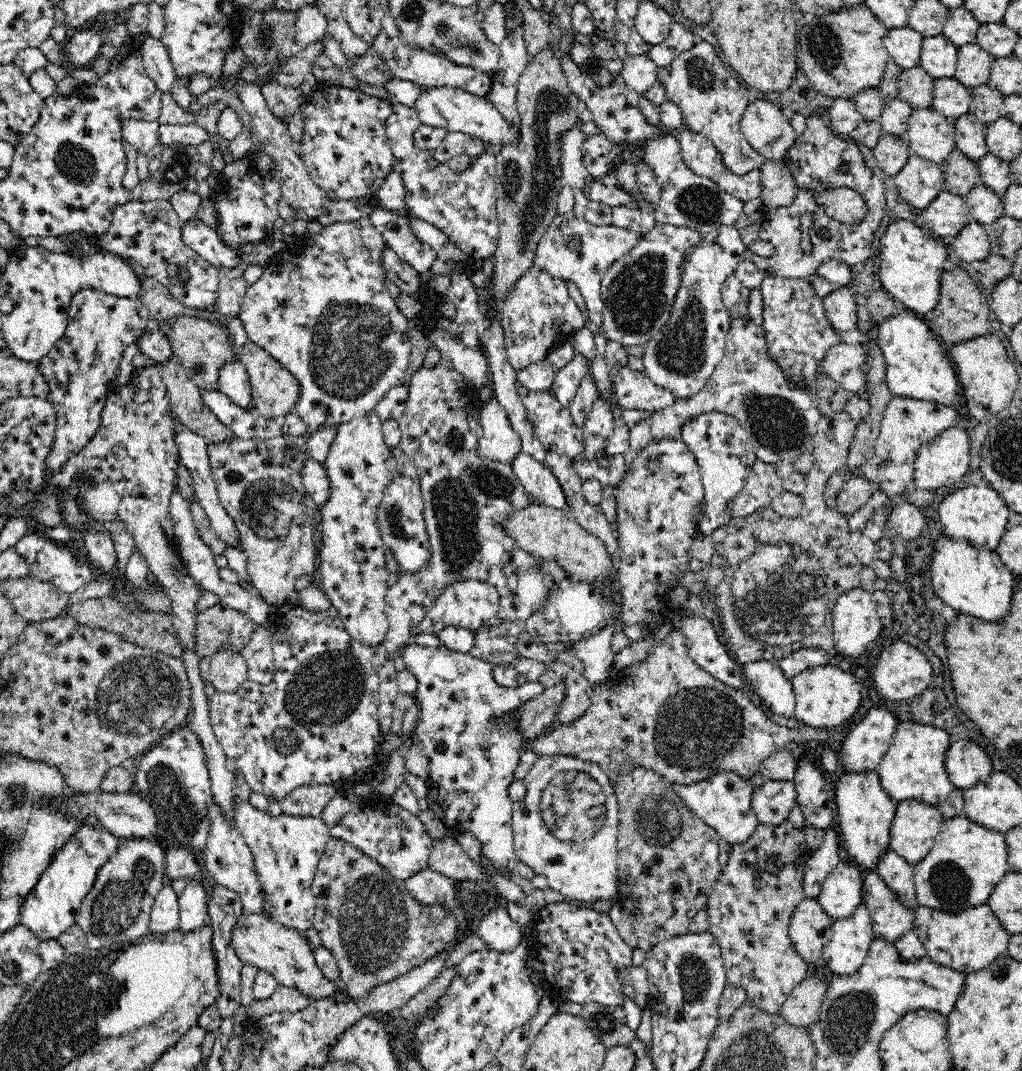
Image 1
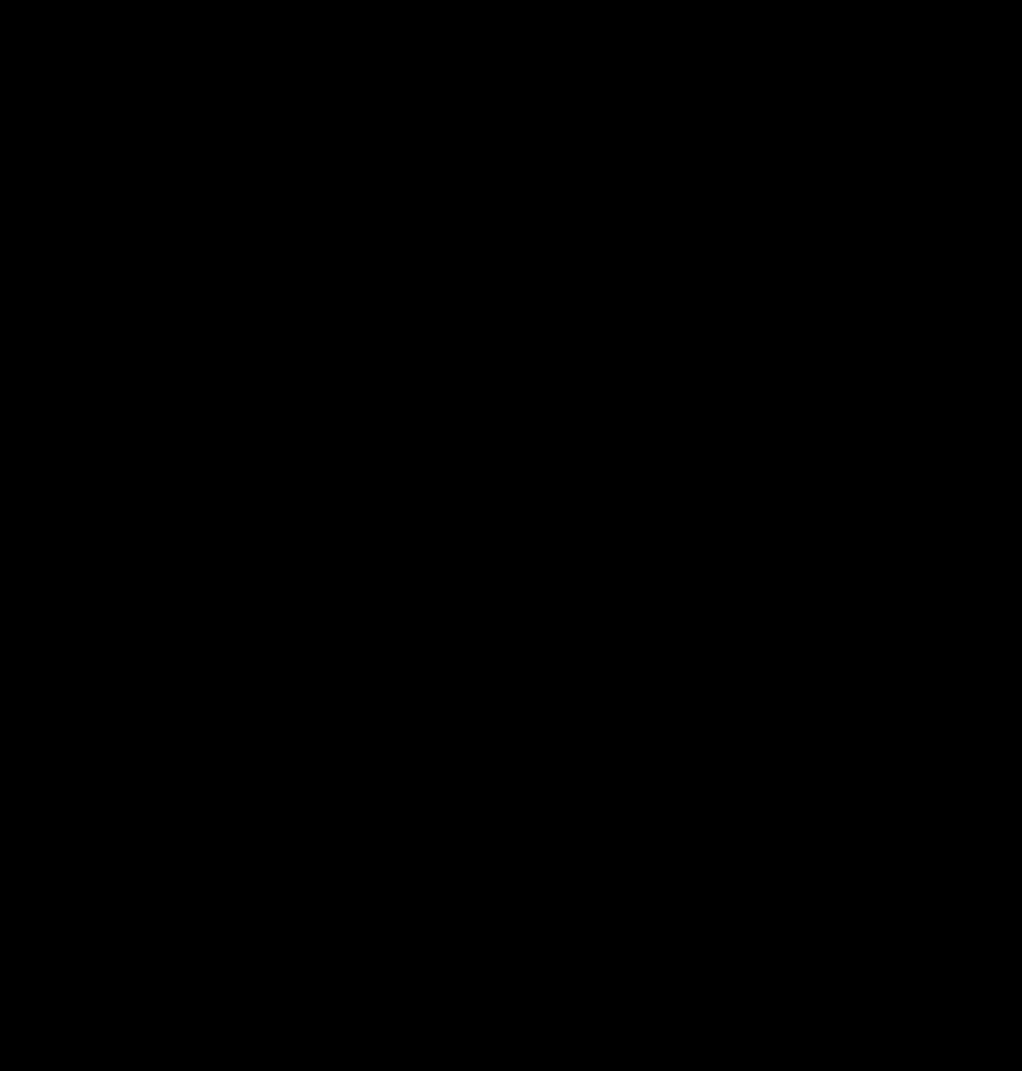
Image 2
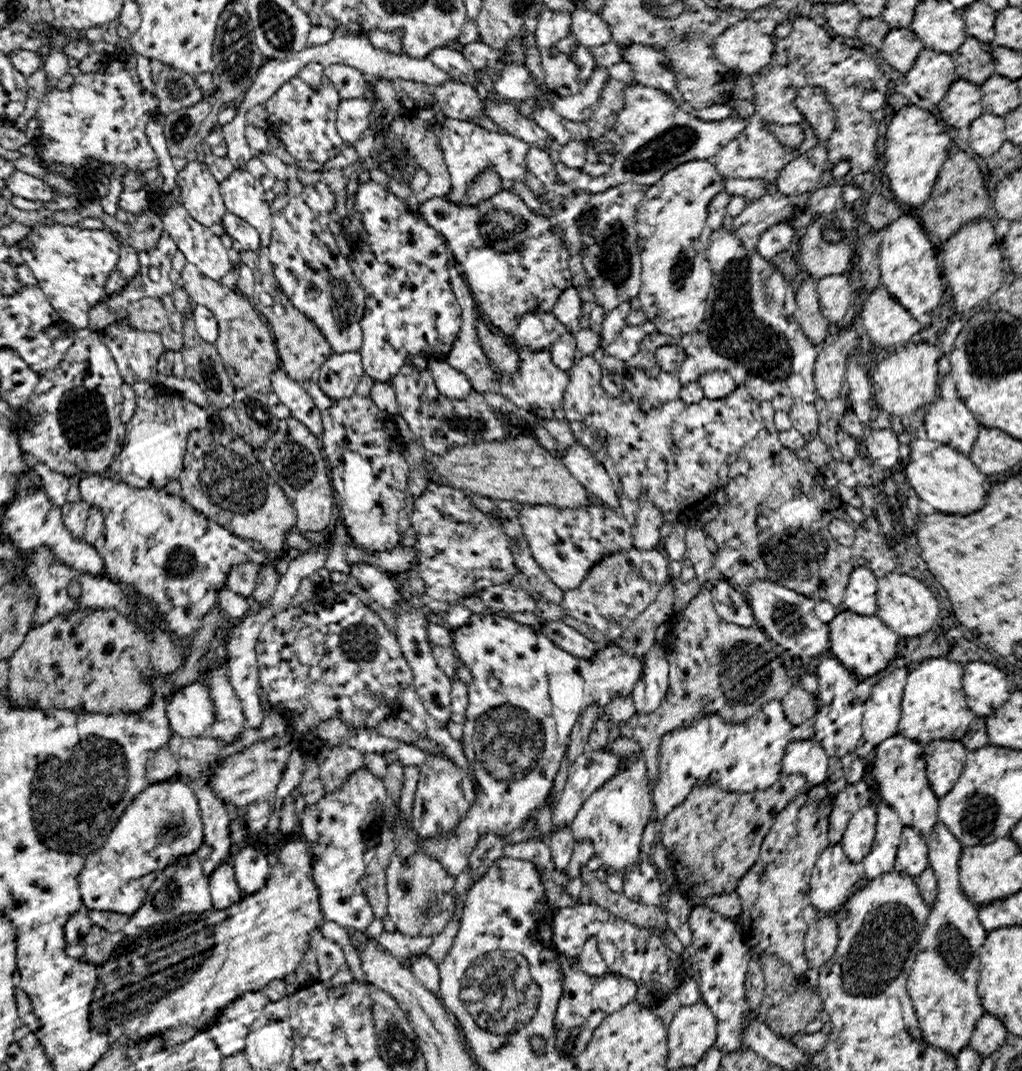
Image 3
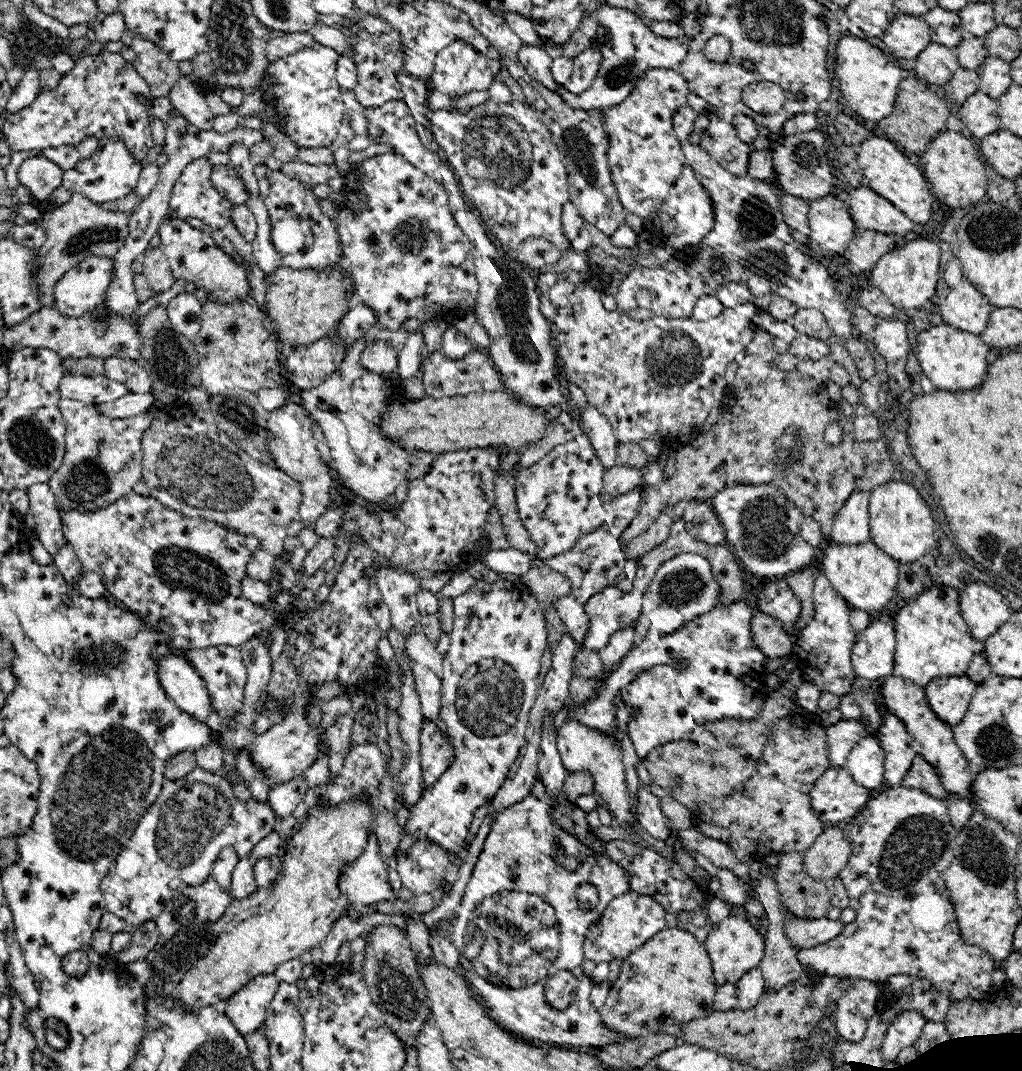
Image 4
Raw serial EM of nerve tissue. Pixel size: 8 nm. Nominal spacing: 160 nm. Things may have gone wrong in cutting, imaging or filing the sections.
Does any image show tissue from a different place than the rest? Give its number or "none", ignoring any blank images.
none

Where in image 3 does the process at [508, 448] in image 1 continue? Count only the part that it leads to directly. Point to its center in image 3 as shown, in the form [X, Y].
[468, 356]

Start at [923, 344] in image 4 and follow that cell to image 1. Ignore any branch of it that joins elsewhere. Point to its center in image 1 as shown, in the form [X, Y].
[973, 581]

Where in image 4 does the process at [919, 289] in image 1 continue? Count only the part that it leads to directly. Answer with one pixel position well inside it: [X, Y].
[870, 81]

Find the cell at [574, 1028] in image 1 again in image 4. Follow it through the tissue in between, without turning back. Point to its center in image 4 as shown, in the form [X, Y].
[664, 985]

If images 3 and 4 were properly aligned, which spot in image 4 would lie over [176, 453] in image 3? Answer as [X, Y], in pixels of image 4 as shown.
[138, 460]

